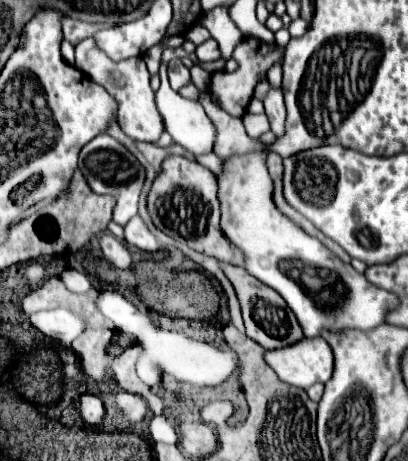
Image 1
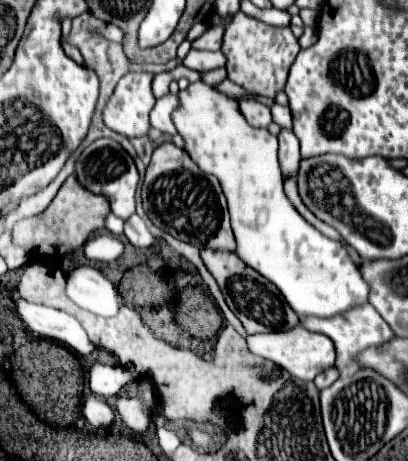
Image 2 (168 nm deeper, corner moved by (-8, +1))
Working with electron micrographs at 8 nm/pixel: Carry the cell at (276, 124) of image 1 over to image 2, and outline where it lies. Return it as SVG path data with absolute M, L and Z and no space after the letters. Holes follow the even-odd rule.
M282 129L280 135L280 169L282 169L282 175L284 179L294 179L298 175L298 169L300 169L300 143L296 139L296 135L292 131L286 131Z

